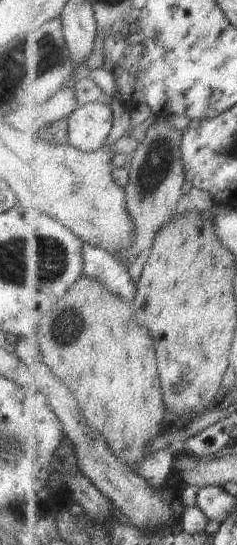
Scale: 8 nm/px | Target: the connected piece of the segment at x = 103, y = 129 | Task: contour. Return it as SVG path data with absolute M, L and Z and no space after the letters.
M105 103L80 106L68 116L68 142L86 153L107 146L114 125L114 114Z

